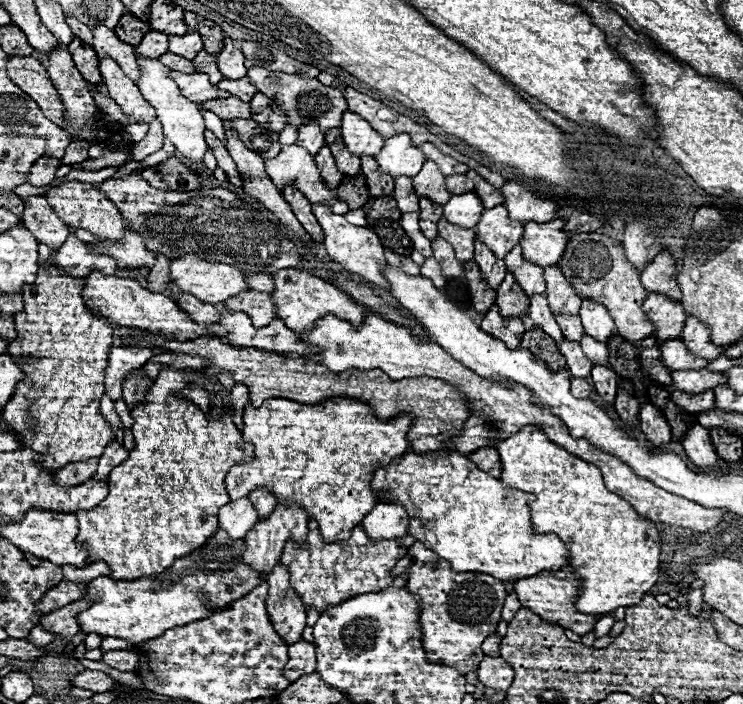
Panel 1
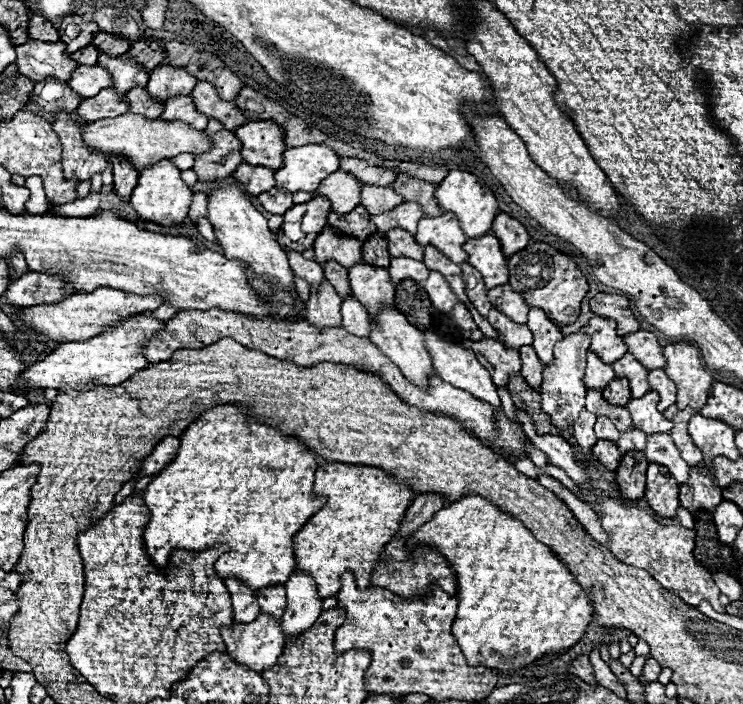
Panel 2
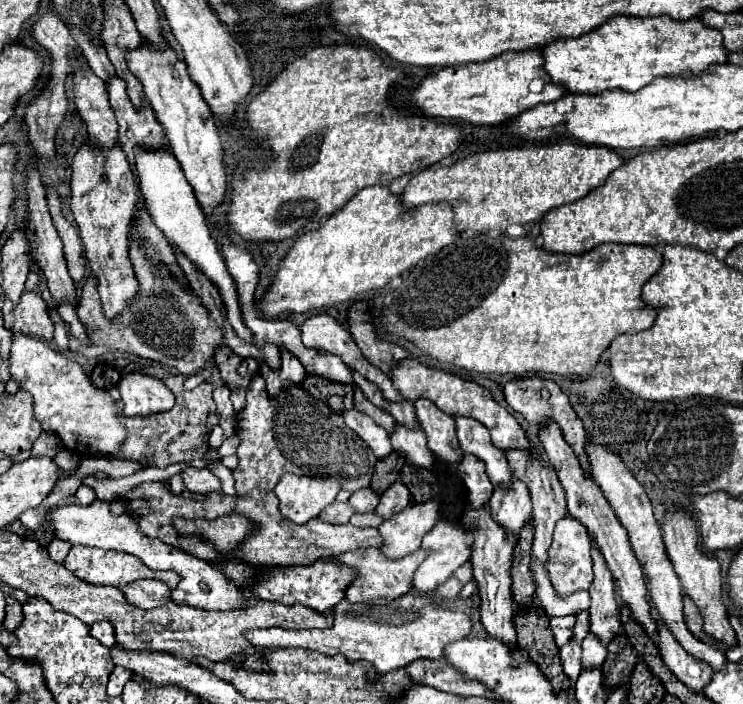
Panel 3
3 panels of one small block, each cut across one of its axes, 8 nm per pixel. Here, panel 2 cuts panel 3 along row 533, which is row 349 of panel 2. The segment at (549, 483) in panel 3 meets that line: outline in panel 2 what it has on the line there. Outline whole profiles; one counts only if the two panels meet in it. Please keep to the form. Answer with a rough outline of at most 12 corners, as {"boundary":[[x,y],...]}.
{"boundary":[[530,308],[526,326],[534,334],[534,350],[544,364],[552,364],[560,326],[538,308]]}

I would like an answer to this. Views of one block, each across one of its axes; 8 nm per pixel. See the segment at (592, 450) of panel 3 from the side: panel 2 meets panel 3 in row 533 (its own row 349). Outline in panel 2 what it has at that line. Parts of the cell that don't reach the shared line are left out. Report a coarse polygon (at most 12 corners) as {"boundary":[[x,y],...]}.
{"boundary":[[652,332],[624,336],[628,352],[648,370],[664,368],[662,346]]}

